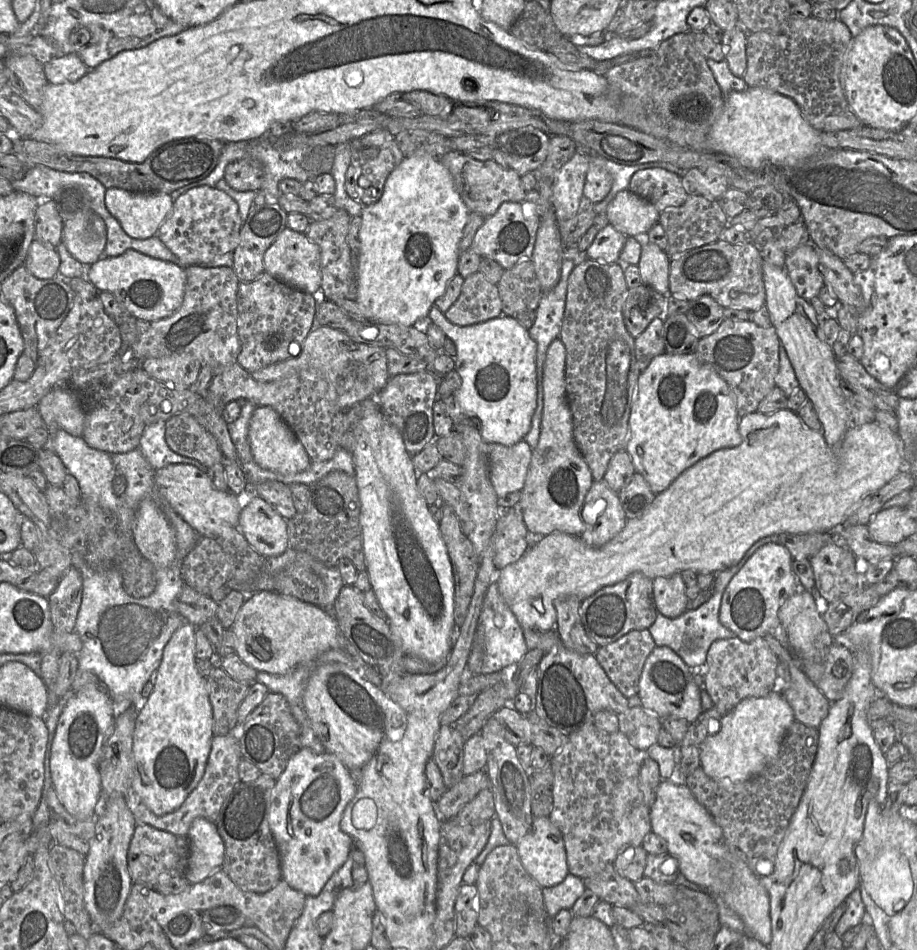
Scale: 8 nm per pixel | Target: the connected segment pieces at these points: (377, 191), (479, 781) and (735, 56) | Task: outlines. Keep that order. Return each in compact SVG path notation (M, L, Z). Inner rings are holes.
M387 141L379 147L379 153L376 158L368 160L361 165L362 174L358 179L360 187L371 187L377 201L380 199L384 184L389 174L401 163L403 154L395 141Z
M485 770L462 776L457 784L447 789L435 802L440 819L443 821L453 819L479 791L488 786L489 781Z
M739 21L733 28L723 32L721 43L725 61L736 77L743 78L747 68L746 41L748 33L739 27Z

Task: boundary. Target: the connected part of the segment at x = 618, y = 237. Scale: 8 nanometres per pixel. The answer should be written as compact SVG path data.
M609 223L597 233L585 253L588 259L605 263L618 262L626 237Z

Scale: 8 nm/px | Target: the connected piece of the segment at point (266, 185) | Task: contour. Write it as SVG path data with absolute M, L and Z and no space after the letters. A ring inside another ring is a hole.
M267 134L259 139L225 143L221 155L219 157L218 163L214 170L207 177L173 191L171 194L169 194L172 201L174 202L180 195L184 194L191 188L199 186L216 187L217 182L224 178L225 168L229 163L248 158L259 161L263 166L264 174L261 190L265 192L267 196L267 202L274 204L278 203L278 198L282 194L278 188L280 180L284 178L292 178L296 179L300 183L303 183L309 179L309 176L307 172L304 170L304 168L301 166L301 163L305 156L313 148L310 148L308 146L276 147L275 145L273 145L274 139L276 138L270 138Z

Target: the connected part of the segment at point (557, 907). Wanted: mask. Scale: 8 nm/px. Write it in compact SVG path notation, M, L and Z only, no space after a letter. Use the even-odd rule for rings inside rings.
M570 873L561 883L543 887L542 894L548 918L552 919L562 909L570 910L585 889L584 880Z

